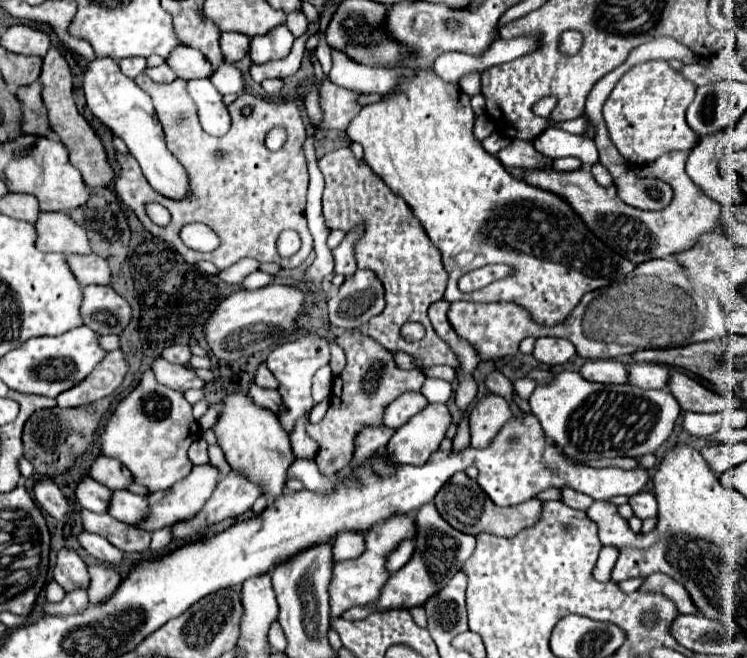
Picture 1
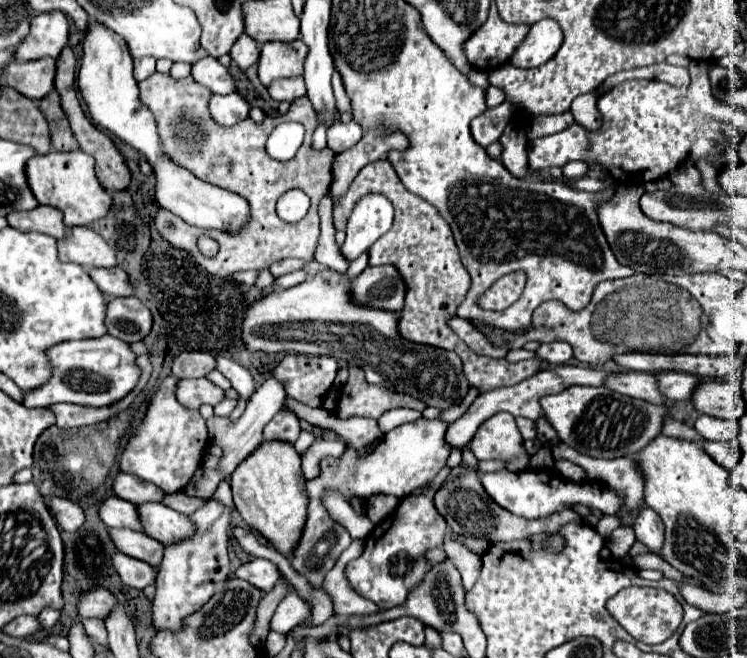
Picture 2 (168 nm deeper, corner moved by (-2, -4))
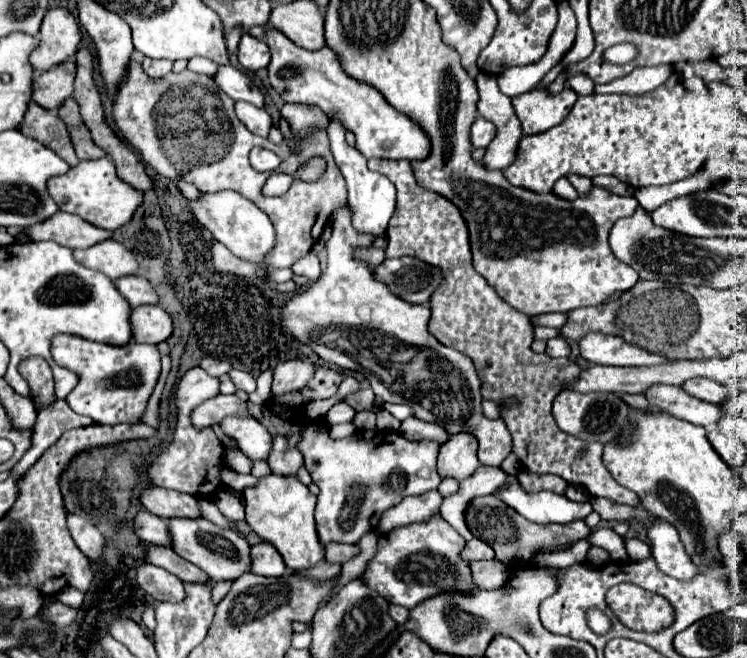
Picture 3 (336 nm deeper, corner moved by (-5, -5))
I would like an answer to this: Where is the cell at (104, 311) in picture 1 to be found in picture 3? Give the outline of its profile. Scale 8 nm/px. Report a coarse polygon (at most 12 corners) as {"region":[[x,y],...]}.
{"region":[[156,304],[130,312],[134,342],[158,344],[172,320]]}

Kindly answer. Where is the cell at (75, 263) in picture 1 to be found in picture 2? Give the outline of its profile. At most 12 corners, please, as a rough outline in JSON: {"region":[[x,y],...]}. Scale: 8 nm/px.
{"region":[[121,267],[91,269],[107,297],[135,295]]}

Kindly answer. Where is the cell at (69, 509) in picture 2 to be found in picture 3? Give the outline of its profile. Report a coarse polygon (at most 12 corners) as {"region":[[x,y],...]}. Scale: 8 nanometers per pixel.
{"region":[[68,514],[76,546],[88,558],[98,560],[104,536],[90,520]]}

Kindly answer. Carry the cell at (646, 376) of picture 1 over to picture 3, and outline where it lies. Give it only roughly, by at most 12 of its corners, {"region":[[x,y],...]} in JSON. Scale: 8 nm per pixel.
{"region":[[706,378],[686,380],[682,390],[698,400],[722,404],[724,384]]}

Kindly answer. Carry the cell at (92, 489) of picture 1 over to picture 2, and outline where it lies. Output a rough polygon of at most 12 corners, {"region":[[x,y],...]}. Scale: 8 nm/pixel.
{"region":[[119,497],[99,507],[107,527],[143,531],[137,507]]}

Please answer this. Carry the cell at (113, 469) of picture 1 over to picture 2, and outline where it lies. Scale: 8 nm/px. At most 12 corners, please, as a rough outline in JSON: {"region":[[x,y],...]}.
{"region":[[119,473],[117,497],[135,505],[163,501],[165,493],[135,475]]}

